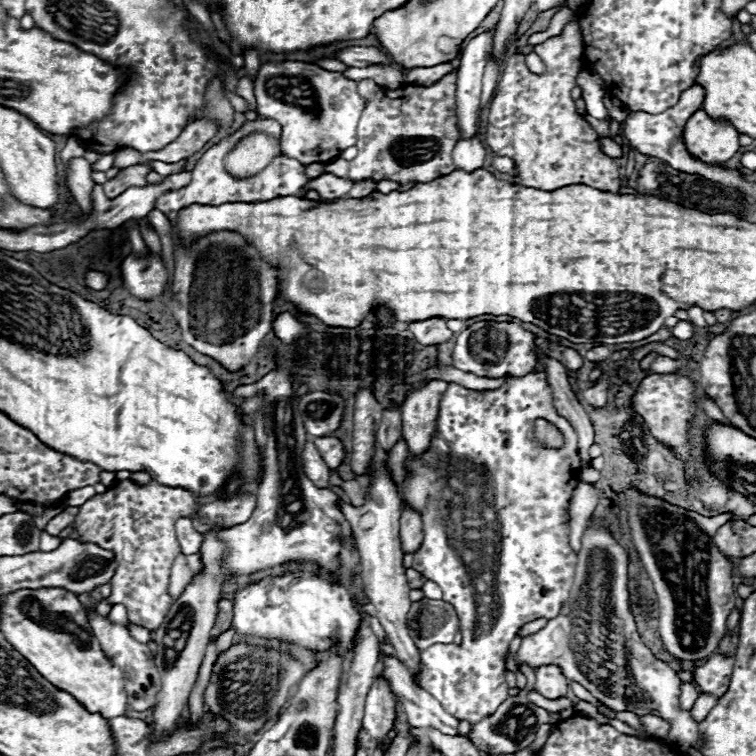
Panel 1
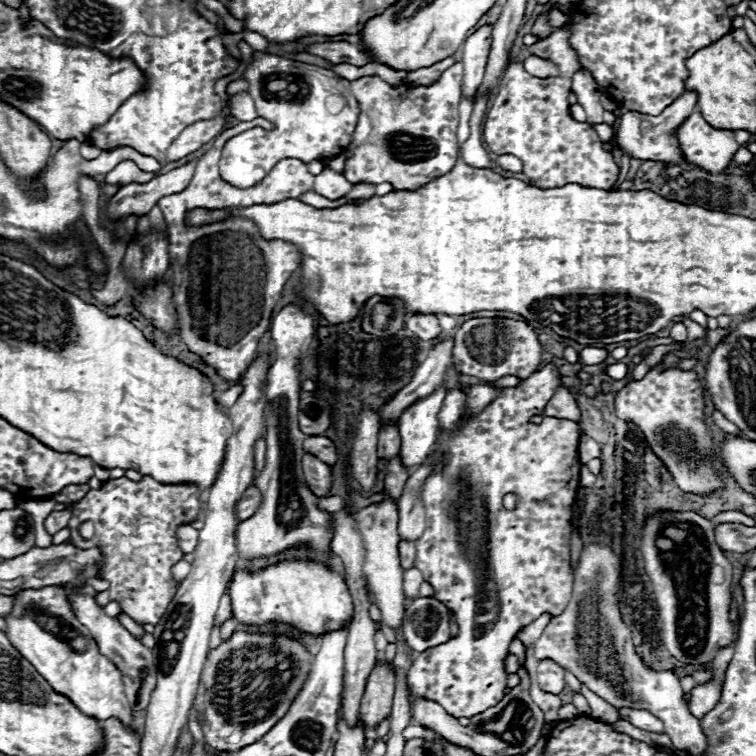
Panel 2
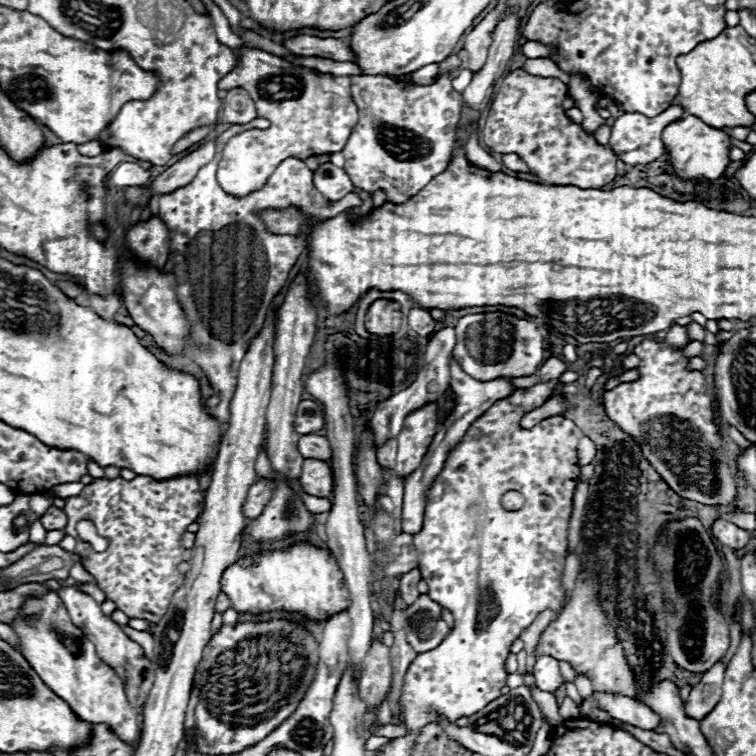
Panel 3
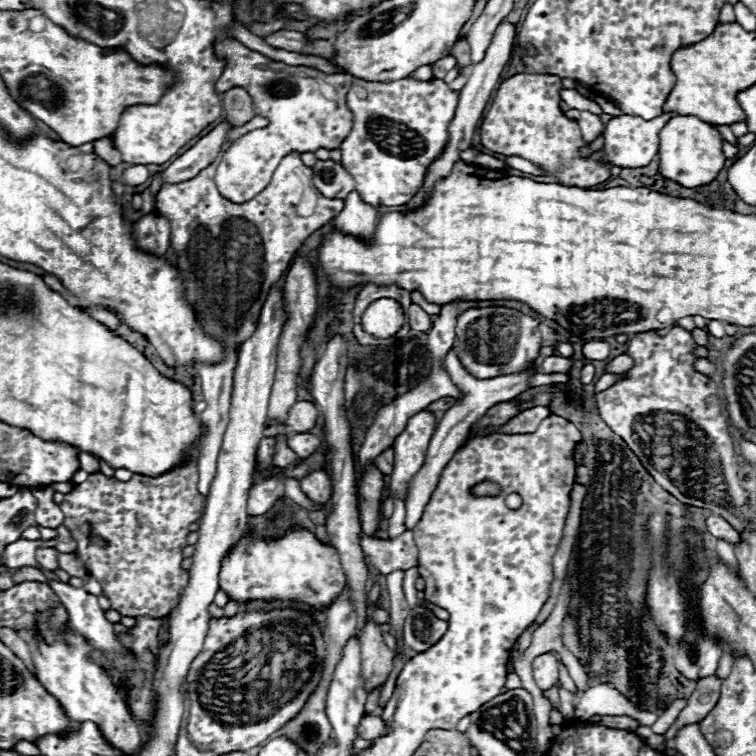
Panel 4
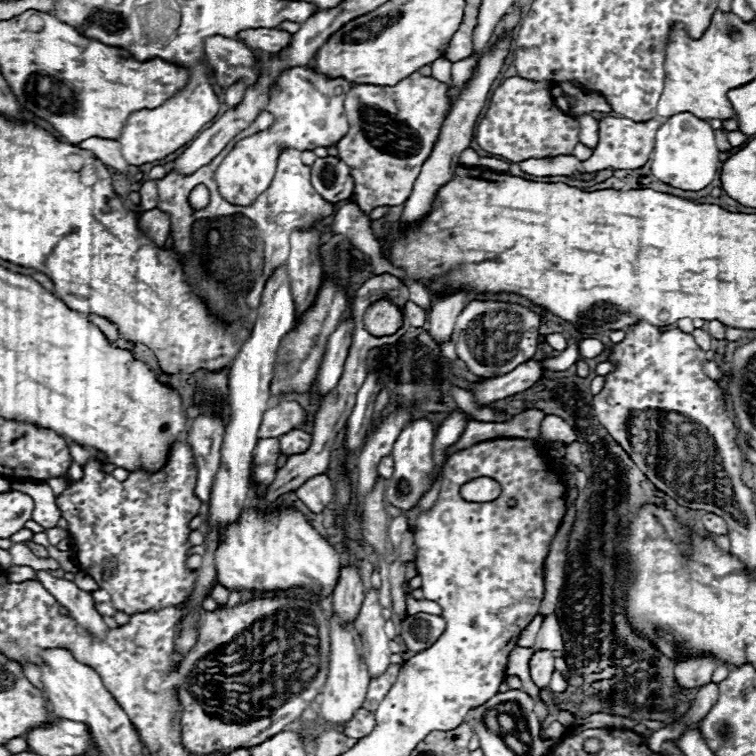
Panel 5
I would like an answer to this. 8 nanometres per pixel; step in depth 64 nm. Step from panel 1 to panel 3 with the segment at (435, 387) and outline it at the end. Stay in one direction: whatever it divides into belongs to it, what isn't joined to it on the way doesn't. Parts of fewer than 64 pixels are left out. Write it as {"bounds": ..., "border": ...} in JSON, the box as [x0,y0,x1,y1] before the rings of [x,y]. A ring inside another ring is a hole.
{"bounds":[394,402,438,476],"border":[[[438,402],[424,404],[422,408],[410,412],[398,434],[398,454],[394,470],[400,476],[412,474],[428,452],[438,428]]]}

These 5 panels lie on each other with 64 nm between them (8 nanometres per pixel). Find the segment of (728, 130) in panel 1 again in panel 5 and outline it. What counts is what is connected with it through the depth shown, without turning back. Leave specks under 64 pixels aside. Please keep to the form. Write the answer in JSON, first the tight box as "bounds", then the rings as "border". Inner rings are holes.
{"bounds":[650,112,720,190],"border":[[[684,112],[670,116],[658,128],[654,150],[650,156],[652,176],[656,176],[658,180],[682,190],[702,190],[716,178],[718,166],[720,152],[716,146],[714,128],[706,120],[700,120],[694,114]]]}

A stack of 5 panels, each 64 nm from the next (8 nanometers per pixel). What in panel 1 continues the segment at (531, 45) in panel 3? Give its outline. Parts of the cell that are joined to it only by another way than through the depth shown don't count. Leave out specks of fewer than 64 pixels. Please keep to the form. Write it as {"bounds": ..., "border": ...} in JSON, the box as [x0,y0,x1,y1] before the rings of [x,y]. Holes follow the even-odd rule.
{"bounds":[486,16,620,192],"border":[[[572,16],[572,20],[564,26],[562,36],[548,38],[544,44],[534,46],[534,52],[540,54],[540,58],[544,60],[546,74],[532,74],[524,66],[524,56],[518,56],[518,54],[510,56],[502,66],[504,70],[502,70],[502,76],[498,82],[498,90],[496,90],[496,96],[492,98],[490,108],[488,108],[488,132],[486,132],[488,148],[496,156],[508,156],[514,160],[516,174],[518,174],[522,186],[552,192],[552,190],[558,190],[558,188],[570,186],[570,184],[586,184],[586,186],[592,186],[592,188],[602,190],[602,192],[618,192],[620,190],[618,166],[614,164],[614,158],[606,156],[600,150],[598,134],[576,112],[576,102],[572,98],[572,88],[576,86],[576,76],[580,72],[578,58],[584,52],[578,16]],[[514,60],[522,62],[522,66],[524,66],[522,72],[514,72]],[[512,80],[514,80],[514,86],[518,86],[518,90],[522,90],[524,94],[530,94],[530,96],[512,96]]]}

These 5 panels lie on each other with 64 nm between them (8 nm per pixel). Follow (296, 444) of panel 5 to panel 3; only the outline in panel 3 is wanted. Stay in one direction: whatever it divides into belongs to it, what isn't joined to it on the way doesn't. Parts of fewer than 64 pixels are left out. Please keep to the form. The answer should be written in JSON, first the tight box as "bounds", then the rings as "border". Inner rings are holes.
{"bounds":[298,434,332,460],"border":[[[304,434],[298,442],[298,450],[302,452],[304,458],[318,458],[318,460],[332,460],[332,448],[330,442],[324,436],[316,434]]]}

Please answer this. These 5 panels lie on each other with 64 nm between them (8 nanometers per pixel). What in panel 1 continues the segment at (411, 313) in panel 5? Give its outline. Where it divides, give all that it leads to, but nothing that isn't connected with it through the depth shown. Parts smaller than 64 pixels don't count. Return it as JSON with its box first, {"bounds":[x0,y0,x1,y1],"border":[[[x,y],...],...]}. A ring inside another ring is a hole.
{"bounds":[408,318,452,346],"border":[[[428,318],[422,322],[412,322],[408,324],[408,330],[414,334],[414,338],[422,346],[436,346],[452,338],[452,330],[448,330],[446,320],[442,318]]]}

